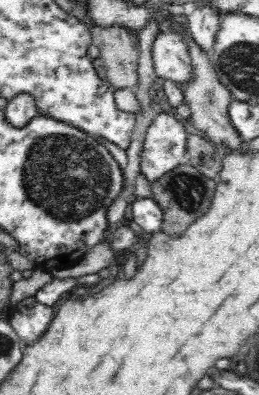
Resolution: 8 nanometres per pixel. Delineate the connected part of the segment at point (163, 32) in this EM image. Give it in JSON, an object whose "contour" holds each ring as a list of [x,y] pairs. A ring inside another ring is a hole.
{"contour":[[[161,28],[156,33],[151,54],[159,82],[171,80],[176,84],[184,84],[193,79],[188,44],[180,34]]]}

